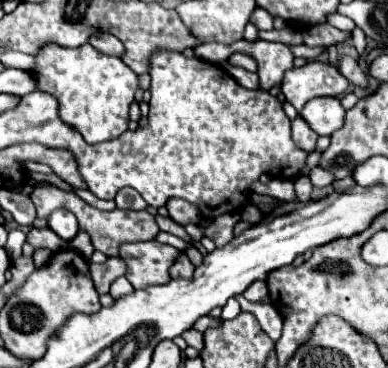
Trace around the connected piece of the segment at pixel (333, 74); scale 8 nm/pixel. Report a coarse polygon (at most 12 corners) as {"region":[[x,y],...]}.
{"region":[[307,62],[285,72],[281,94],[295,110],[317,96],[341,96],[335,66]]}

